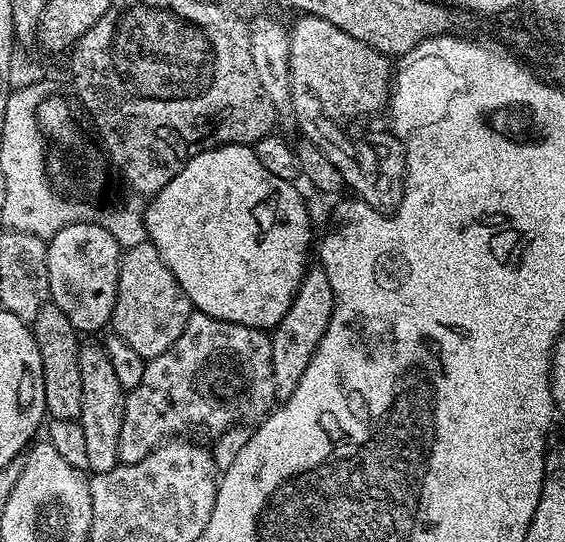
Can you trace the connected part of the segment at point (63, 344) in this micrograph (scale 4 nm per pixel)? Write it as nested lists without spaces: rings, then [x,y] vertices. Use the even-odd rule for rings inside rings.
[[[47,301],[40,309],[40,313],[36,313],[32,330],[36,341],[36,349],[40,349],[40,365],[44,369],[44,401],[46,402],[47,416],[50,419],[78,419],[82,413],[82,398],[84,397],[80,385],[80,357],[78,356],[80,333],[56,304],[51,301]]]

